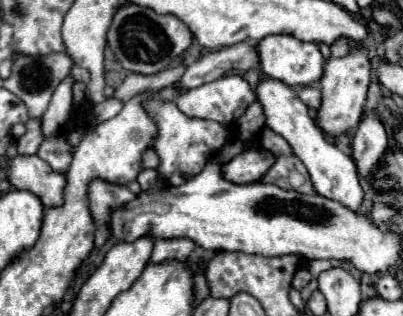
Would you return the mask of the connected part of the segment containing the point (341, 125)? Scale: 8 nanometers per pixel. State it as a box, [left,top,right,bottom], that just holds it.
[314,47,370,133]

